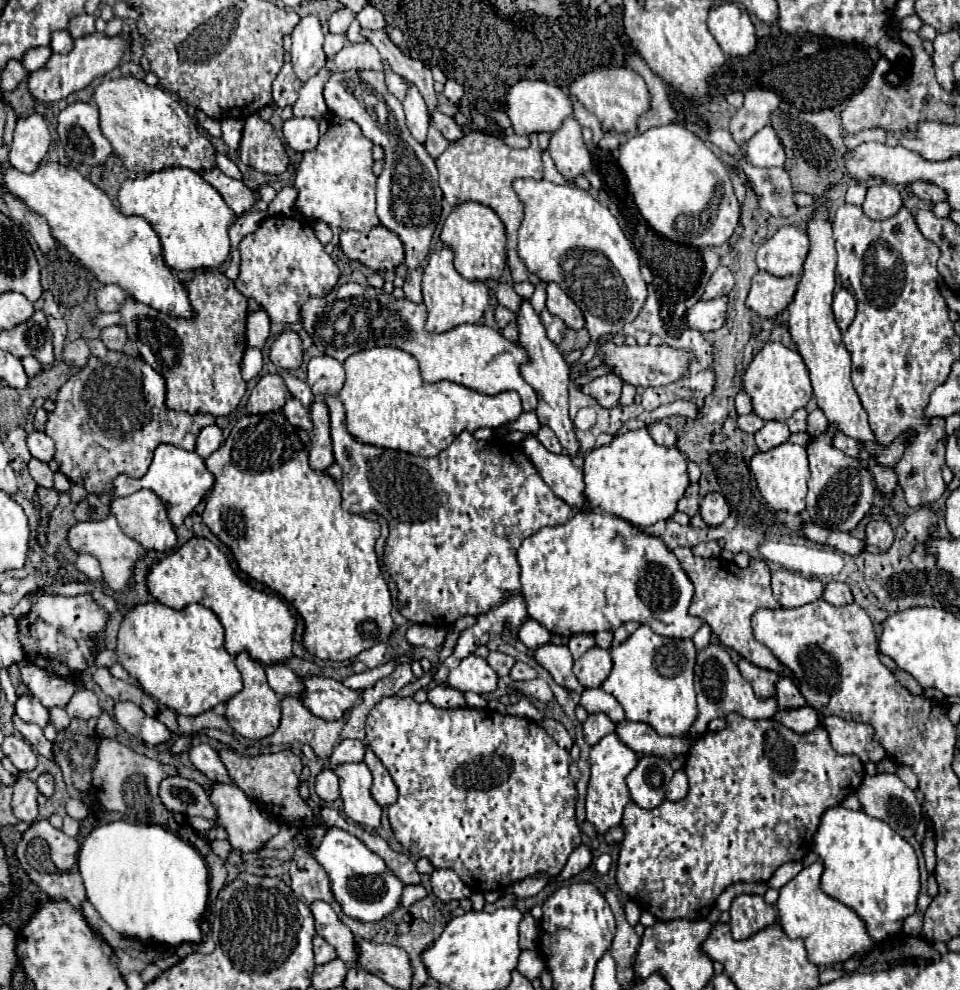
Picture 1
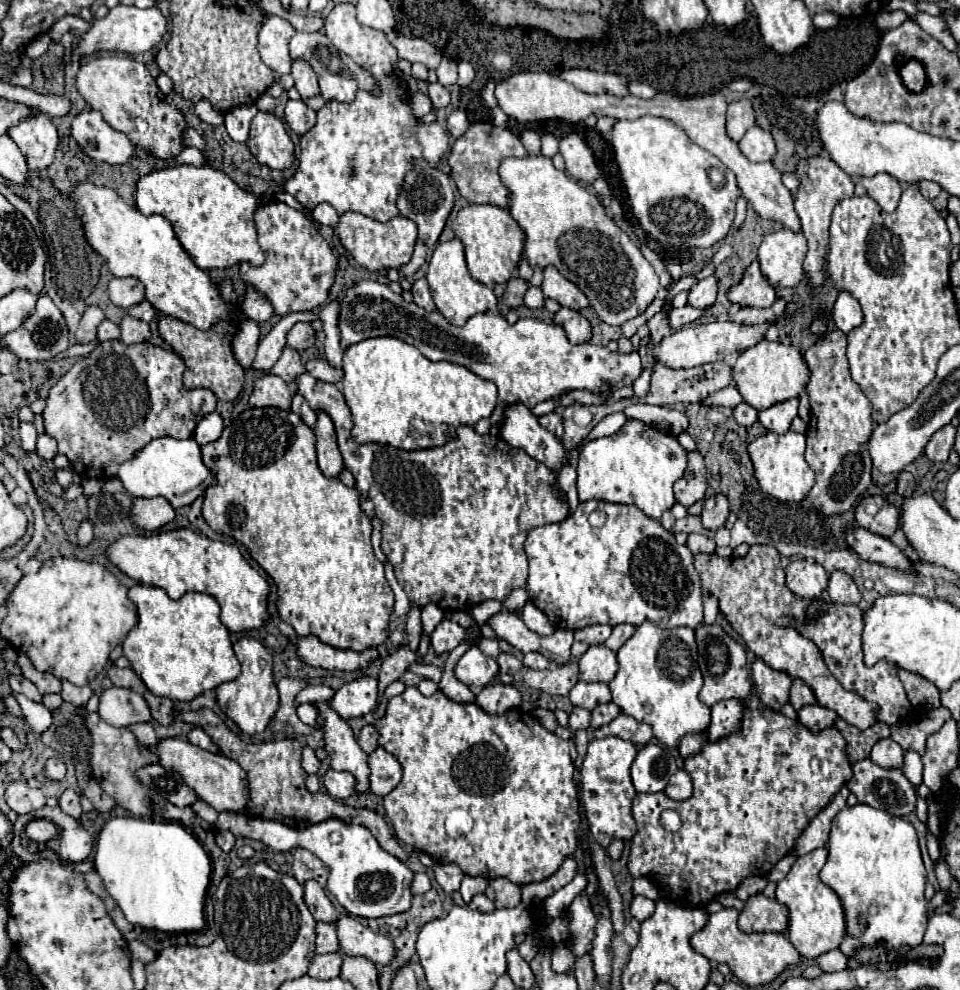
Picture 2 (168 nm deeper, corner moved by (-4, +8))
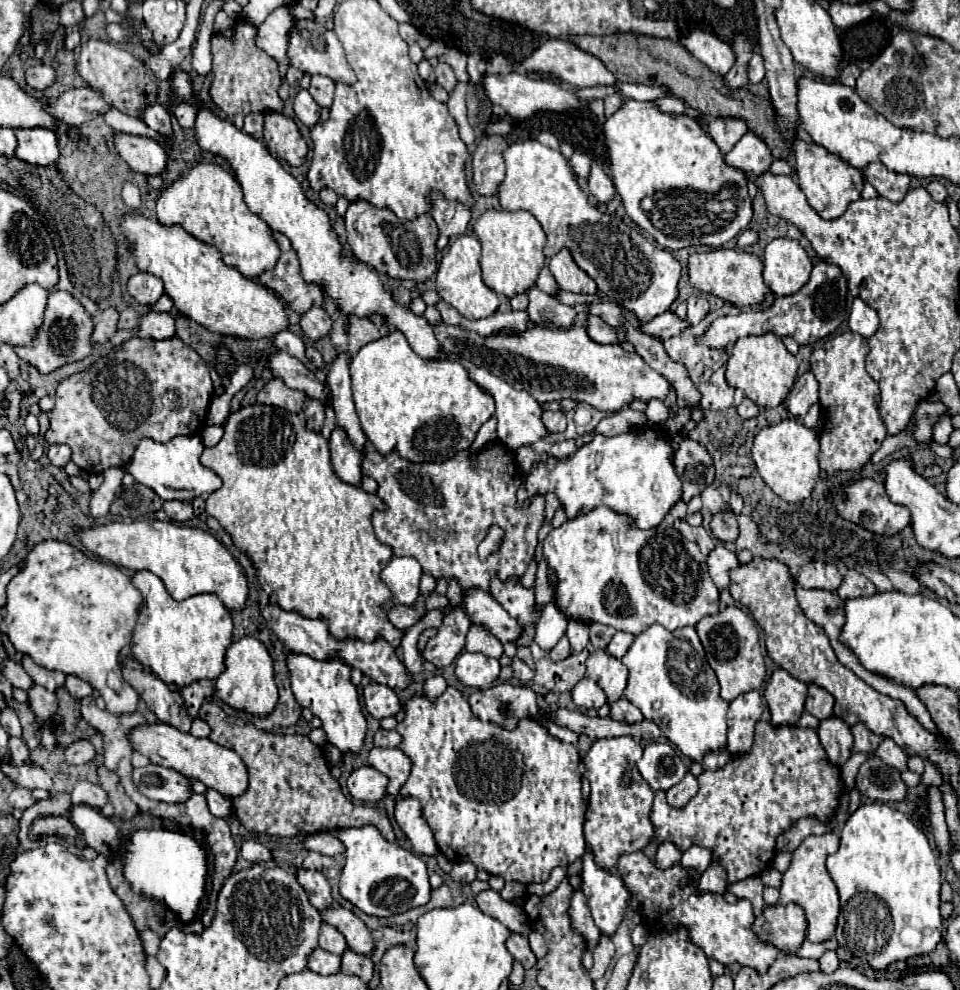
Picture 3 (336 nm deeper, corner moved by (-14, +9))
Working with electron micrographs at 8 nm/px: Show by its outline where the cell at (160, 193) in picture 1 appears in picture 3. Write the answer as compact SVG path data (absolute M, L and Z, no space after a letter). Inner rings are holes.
M200 163L188 175L166 187L158 197L156 213L162 225L180 225L196 239L220 249L224 263L238 267L238 271L250 279L274 269L280 259L280 249L268 223L246 207L234 177L218 165Z

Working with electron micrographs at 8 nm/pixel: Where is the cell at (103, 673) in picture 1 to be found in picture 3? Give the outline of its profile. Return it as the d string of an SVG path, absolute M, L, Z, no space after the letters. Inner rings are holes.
M124 667L124 679L136 689L136 693L142 697L142 701L156 713L156 717L172 727L178 727L180 731L190 731L192 717L188 715L184 707L184 699L178 691L172 691L162 679L158 679L154 673L138 671L132 667Z

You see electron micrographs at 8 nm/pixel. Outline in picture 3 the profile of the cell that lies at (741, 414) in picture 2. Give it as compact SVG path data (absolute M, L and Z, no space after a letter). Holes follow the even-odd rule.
M742 399L742 403L738 405L738 415L742 417L742 419L752 419L754 415L758 415L758 405L754 403L754 401L750 401L750 399Z

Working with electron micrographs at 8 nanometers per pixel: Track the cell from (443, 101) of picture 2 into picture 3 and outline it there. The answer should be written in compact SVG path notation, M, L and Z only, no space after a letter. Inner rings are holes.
M438 61L438 65L434 67L434 73L436 73L436 83L442 85L446 91L452 91L454 85L458 83L456 77L454 77L452 67L448 63L444 63L444 61Z

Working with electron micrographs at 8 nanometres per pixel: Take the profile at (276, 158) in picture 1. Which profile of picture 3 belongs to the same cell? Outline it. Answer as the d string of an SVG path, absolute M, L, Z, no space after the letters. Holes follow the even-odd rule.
M282 113L264 115L264 143L270 147L274 157L284 159L294 167L300 167L306 161L308 145L302 139L296 123Z

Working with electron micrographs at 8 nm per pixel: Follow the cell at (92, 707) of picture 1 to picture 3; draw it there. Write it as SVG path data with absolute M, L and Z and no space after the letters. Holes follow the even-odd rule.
M68 675L64 685L66 685L66 689L70 691L70 695L76 697L76 699L82 699L82 697L86 697L86 695L92 693L92 687L90 687L86 681L82 681L82 679L74 677L74 675Z

